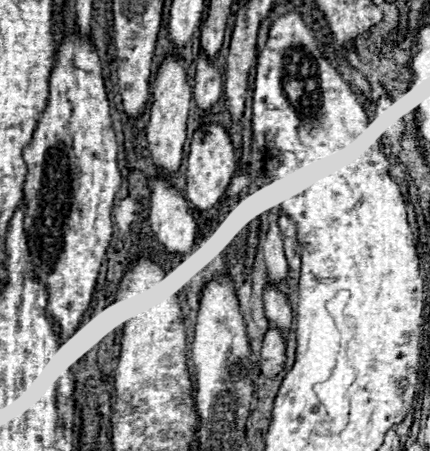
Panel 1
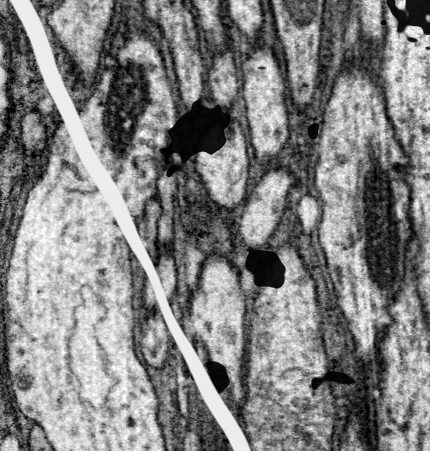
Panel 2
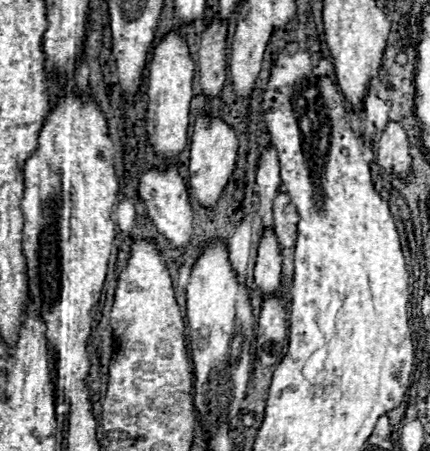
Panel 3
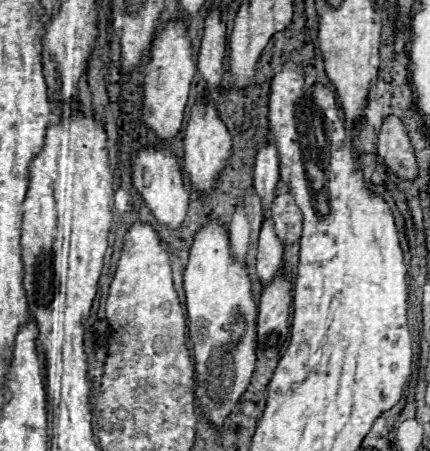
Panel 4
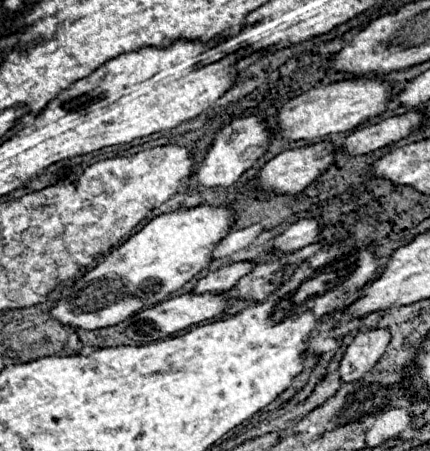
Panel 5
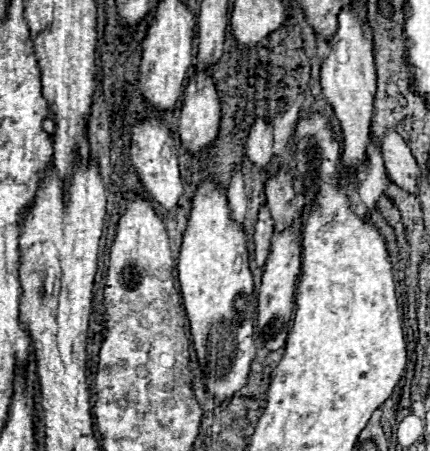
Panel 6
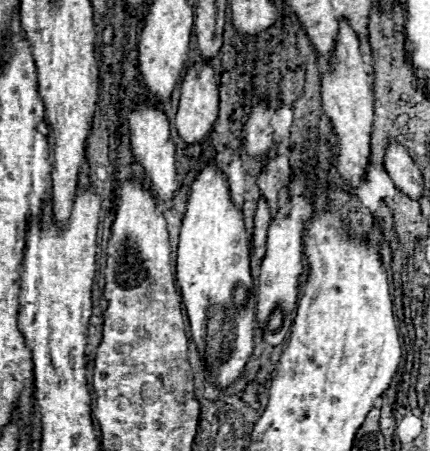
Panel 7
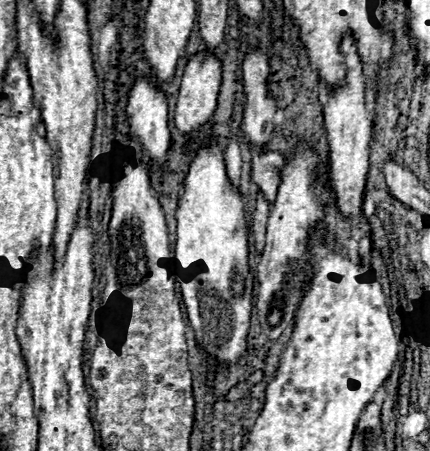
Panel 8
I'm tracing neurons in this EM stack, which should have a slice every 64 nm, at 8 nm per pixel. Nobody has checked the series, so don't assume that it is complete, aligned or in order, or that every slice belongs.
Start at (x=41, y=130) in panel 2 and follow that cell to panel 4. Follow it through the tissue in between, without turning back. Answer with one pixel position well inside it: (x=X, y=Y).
(x=393, y=145)

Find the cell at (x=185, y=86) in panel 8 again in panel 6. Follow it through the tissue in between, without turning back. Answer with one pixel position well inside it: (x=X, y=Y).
(x=200, y=124)

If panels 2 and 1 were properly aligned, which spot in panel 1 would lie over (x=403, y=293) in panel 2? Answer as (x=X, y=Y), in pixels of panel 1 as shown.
(x=24, y=285)

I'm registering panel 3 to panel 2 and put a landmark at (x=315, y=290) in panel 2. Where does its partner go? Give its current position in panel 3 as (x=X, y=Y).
(x=119, y=297)

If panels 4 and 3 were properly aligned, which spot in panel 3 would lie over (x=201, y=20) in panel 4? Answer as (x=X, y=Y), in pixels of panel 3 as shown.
(x=200, y=16)

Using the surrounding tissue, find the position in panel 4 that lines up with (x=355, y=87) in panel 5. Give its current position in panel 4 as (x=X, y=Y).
(x=158, y=37)

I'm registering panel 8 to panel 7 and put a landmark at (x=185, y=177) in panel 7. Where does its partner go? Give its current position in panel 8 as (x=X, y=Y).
(x=182, y=172)

